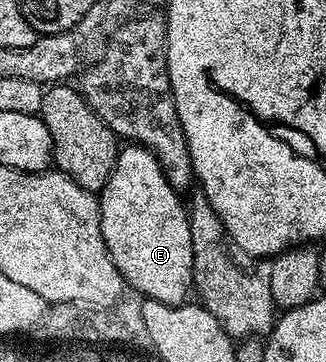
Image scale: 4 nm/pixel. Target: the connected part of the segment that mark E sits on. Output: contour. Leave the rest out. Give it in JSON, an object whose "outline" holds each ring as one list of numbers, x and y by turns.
{"outline":[[128,144,116,155,110,180,99,191,102,240,125,283,144,298,181,305,193,289,192,237,186,202,166,180,158,160,144,146]]}

